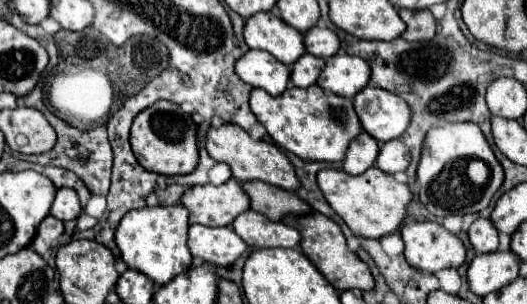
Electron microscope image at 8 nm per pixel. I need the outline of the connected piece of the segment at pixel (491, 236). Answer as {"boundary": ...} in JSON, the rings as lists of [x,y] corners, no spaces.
{"boundary":[[[477,219],[469,231],[469,241],[477,253],[495,253],[499,249],[499,237],[497,229],[489,219]]]}

